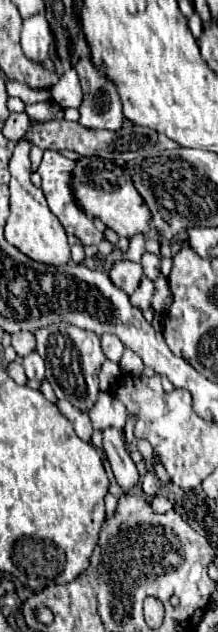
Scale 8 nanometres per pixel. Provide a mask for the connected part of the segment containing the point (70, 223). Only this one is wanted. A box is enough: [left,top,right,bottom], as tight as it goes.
[37,149,105,245]

